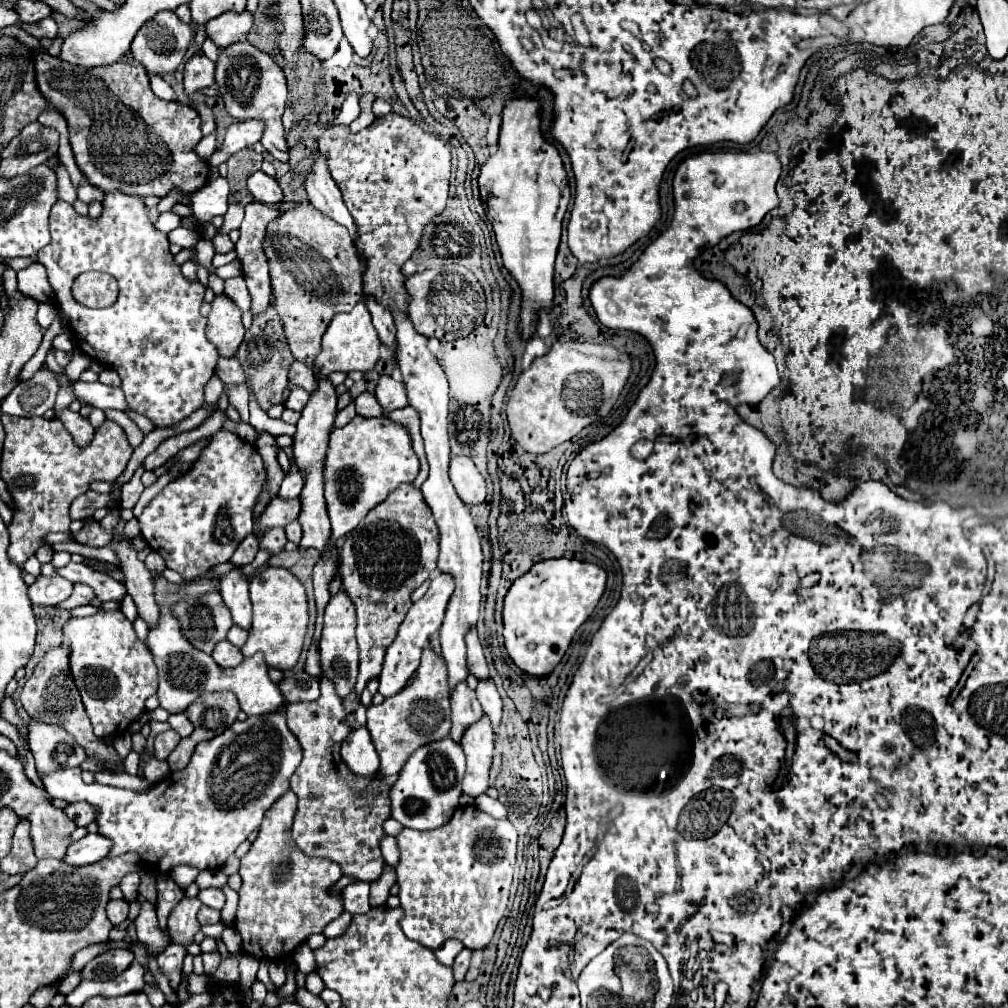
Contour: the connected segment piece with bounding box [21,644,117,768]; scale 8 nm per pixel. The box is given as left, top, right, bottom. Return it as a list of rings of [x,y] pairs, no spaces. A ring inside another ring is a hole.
[[[61,644],[61,646],[53,648],[53,650],[49,650],[43,656],[43,660],[35,666],[31,678],[25,682],[25,686],[21,690],[21,702],[23,702],[23,708],[29,712],[31,718],[41,718],[41,720],[47,720],[47,722],[59,722],[75,738],[75,742],[85,748],[87,756],[105,758],[107,768],[115,766],[115,760],[117,760],[115,748],[105,746],[93,734],[91,722],[89,722],[89,718],[85,714],[79,690],[75,686],[75,680],[73,680],[71,668],[69,668],[69,646],[67,644]]]

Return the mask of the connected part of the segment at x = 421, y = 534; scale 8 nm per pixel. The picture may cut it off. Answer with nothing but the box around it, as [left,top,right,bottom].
[341,484,439,694]

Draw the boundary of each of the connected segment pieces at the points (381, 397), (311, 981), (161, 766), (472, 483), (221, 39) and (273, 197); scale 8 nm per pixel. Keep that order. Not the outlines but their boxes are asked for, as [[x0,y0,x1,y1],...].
[[375,376,409,414],[305,972,325,994],[143,756,169,782],[449,456,487,506],[205,10,253,48],[247,172,283,204]]

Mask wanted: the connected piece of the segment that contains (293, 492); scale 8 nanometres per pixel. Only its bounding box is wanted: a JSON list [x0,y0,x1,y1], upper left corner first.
[279,470,305,498]

